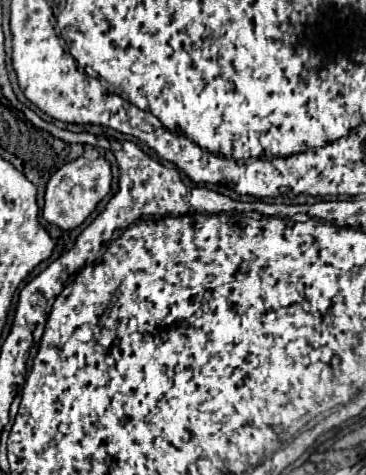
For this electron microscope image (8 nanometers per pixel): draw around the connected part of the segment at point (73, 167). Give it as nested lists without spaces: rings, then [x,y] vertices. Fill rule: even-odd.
[[[80,156],[64,164],[50,176],[46,184],[44,210],[42,210],[44,220],[50,224],[58,224],[64,230],[78,228],[92,214],[96,204],[110,192],[110,182],[112,182],[112,172],[110,172],[110,164],[104,158],[86,160],[84,156]]]

